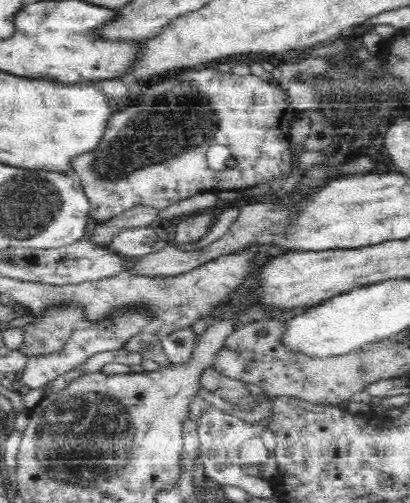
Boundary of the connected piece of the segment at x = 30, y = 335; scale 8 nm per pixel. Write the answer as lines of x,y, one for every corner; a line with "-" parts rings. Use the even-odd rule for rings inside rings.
54,300
43,307
22,329
22,341
17,350
28,357
46,357
60,353
69,343
70,337
88,323
86,308
78,302

